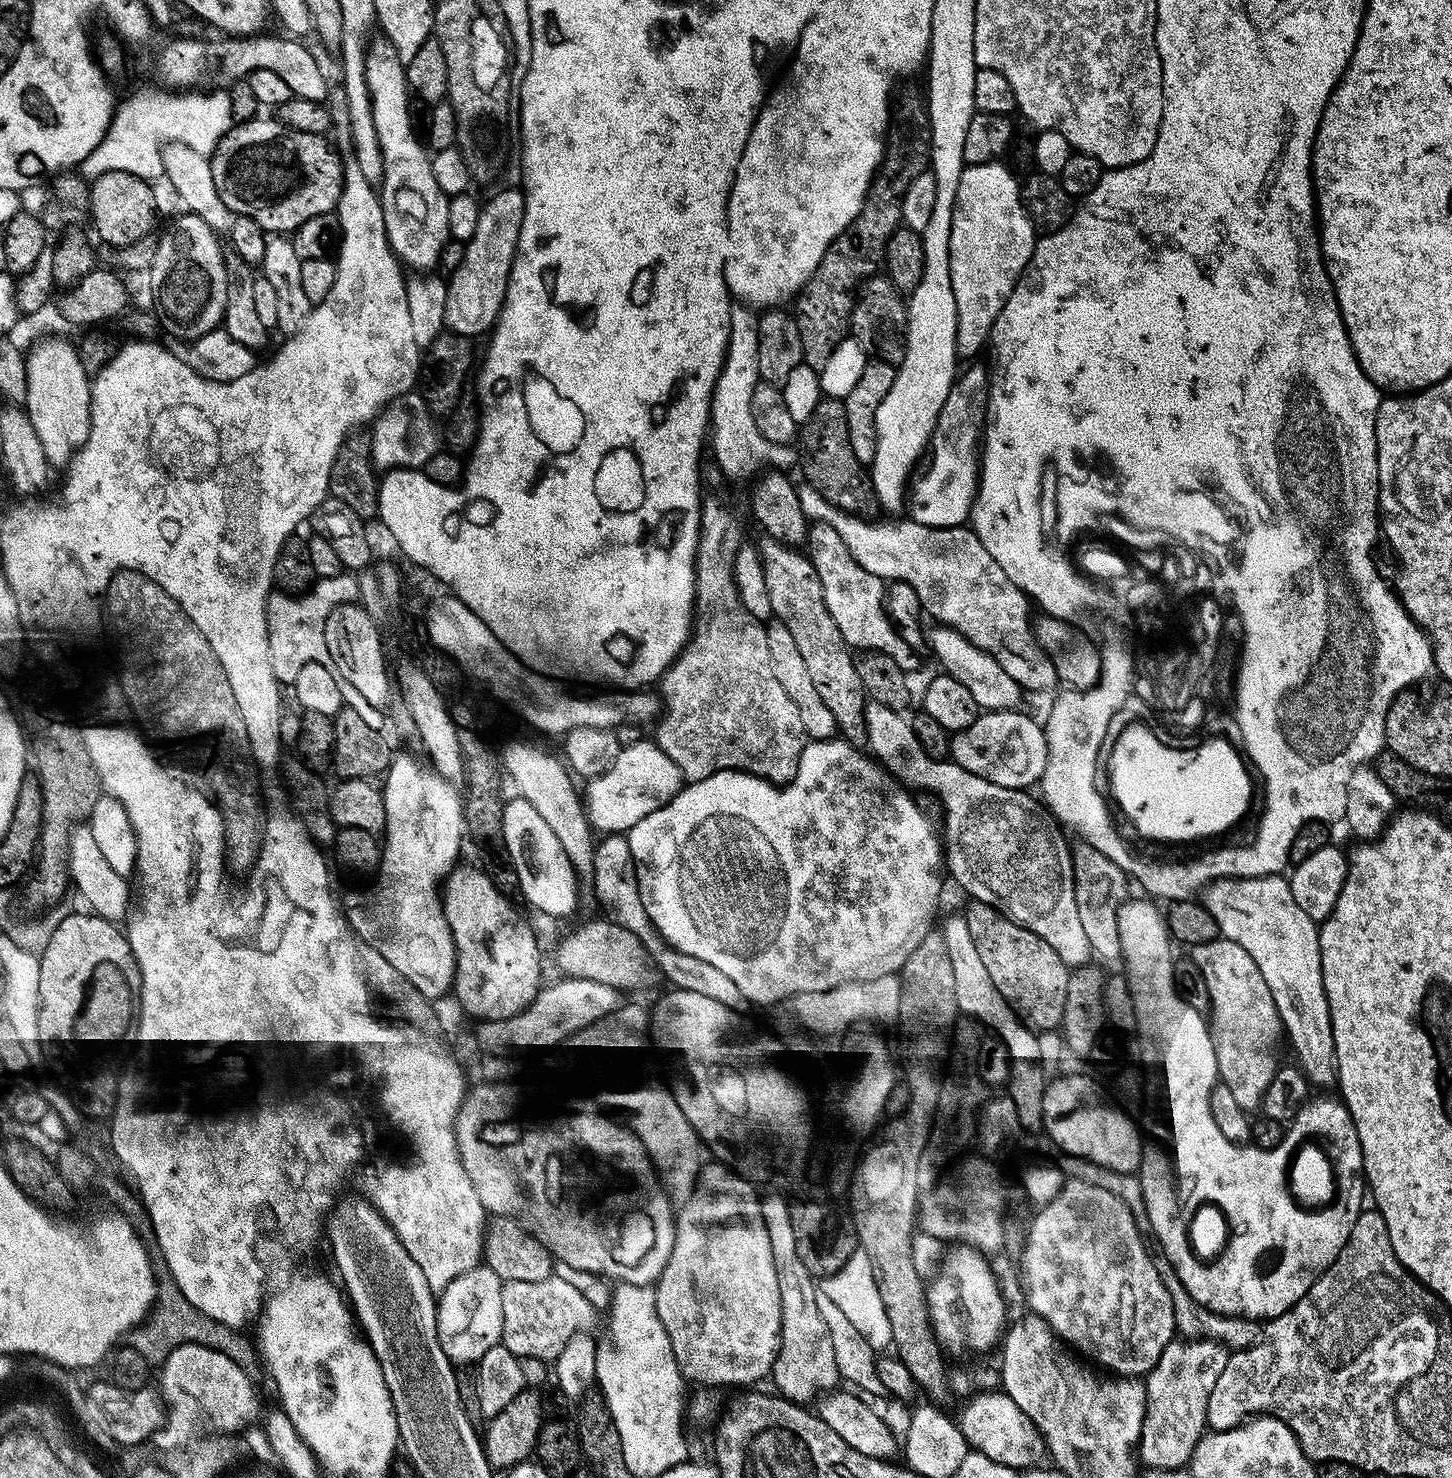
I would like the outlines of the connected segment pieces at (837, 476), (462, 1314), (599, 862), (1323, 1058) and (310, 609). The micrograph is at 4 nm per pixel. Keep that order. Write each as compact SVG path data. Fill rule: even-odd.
M821 398L814 414L798 432L798 444L802 449L804 480L821 493L834 507L844 512L868 514L877 507L876 492L872 489L872 478L861 457L854 454L848 437L848 423L844 405L839 400Z
M477 1266L458 1274L454 1282L439 1293L436 1306L438 1342L451 1358L453 1365L472 1366L490 1350L490 1346L501 1343L503 1338L502 1286L504 1281L487 1266Z
M608 834L604 840L592 849L592 878L591 887L596 887L596 896L600 904L605 908L607 919L615 924L620 924L630 934L634 934L646 946L648 956L651 957L653 967L671 983L671 987L690 990L691 993L705 995L716 1002L729 1006L739 1013L745 1013L749 1009L748 999L742 994L733 981L722 970L715 969L710 962L703 962L693 955L684 954L674 949L665 941L660 932L652 927L652 920L648 916L648 910L642 902L639 892L639 882L636 880L637 863L632 859L628 837L624 834Z
M1280 874L1216 878L1203 889L1202 902L1206 910L1214 914L1214 922L1218 922L1221 937L1230 942L1238 942L1238 946L1242 946L1242 950L1246 950L1246 954L1254 958L1262 978L1266 978L1266 986L1270 986L1270 994L1280 1015L1286 1040L1292 1043L1292 1048L1296 1051L1295 1063L1307 1077L1308 1082L1315 1087L1328 1086L1331 1083L1333 1085L1336 1080L1336 1051L1334 1030L1330 1022L1330 1010L1322 978L1320 929L1301 907L1295 905L1289 881Z
M352 574L326 576L317 579L312 587L303 594L269 595L268 607L266 609L269 658L272 659L272 669L276 679L278 681L295 681L302 663L300 652L312 652L308 654L320 654L316 652L321 652L321 654L327 653L328 647L324 641L324 620L328 617L328 612L334 610L340 604L351 604L360 599L357 577ZM291 624L300 625L297 626L296 632L289 634L288 641L284 641L284 631Z

